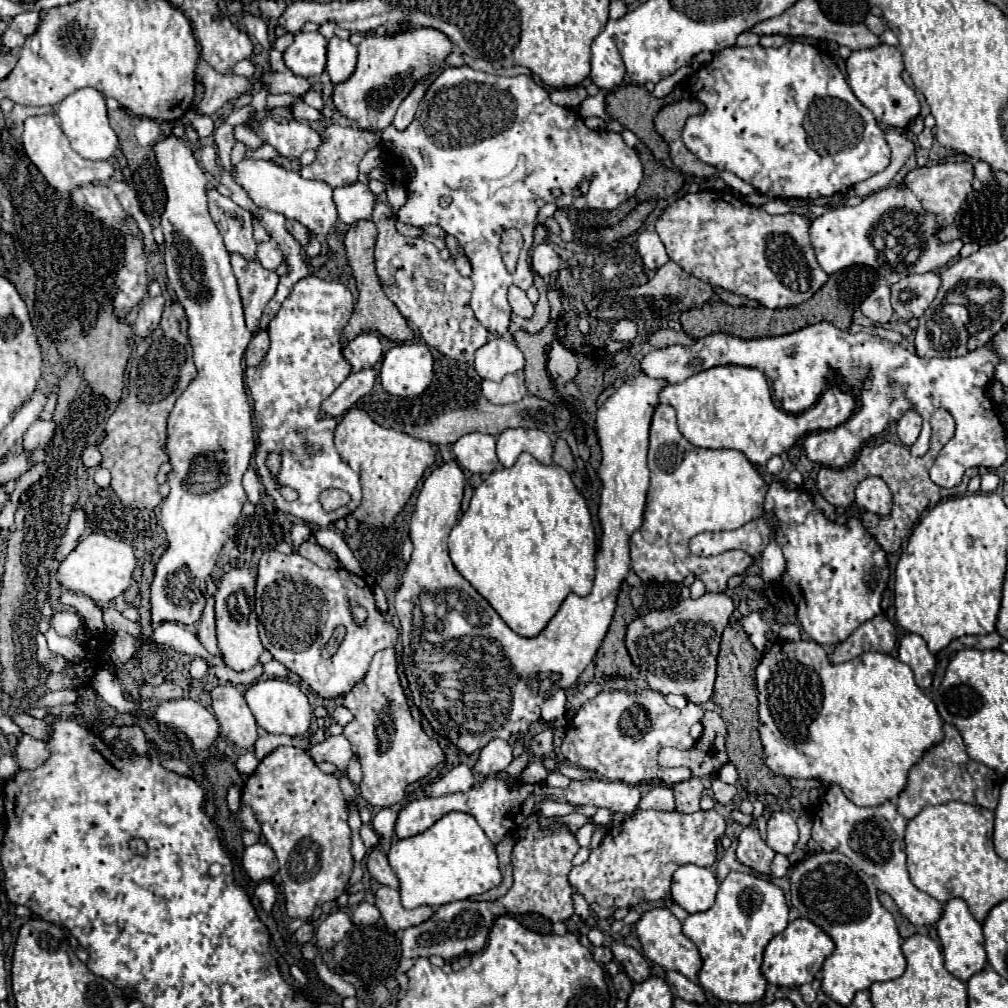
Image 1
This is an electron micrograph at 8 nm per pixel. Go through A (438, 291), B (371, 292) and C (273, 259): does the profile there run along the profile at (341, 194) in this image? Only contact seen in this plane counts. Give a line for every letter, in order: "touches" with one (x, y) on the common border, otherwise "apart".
A: touches (373, 207)
B: touches (357, 221)
C: apart

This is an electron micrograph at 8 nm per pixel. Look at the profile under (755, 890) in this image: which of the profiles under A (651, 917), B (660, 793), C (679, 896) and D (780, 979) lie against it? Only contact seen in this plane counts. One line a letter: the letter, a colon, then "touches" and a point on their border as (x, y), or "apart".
A: touches (696, 947)
B: apart
C: touches (712, 904)
D: touches (763, 955)

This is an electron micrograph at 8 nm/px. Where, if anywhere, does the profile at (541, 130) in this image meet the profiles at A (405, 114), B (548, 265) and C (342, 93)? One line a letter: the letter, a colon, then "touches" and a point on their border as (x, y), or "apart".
A: touches (421, 99)
B: touches (529, 261)
C: touches (437, 73)

